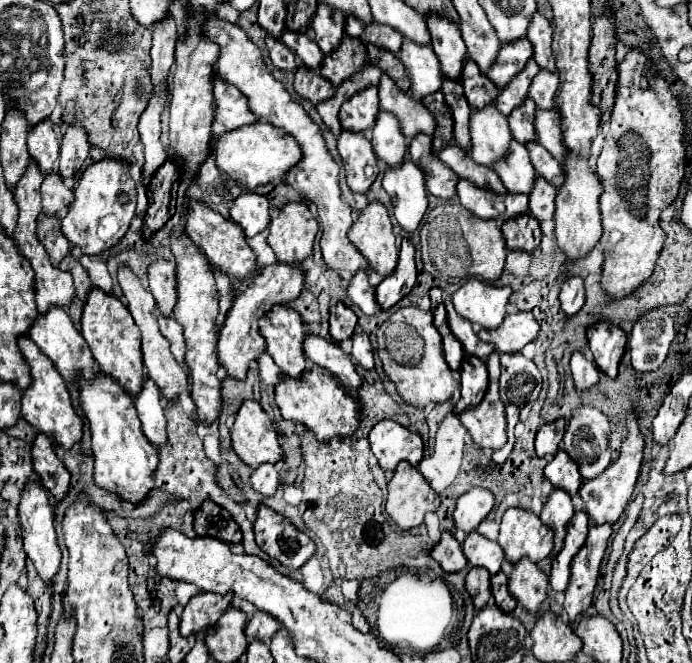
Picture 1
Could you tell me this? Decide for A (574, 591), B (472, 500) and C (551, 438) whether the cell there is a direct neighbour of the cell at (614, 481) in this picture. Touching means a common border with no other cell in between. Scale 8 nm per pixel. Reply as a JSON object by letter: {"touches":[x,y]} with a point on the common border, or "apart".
{"A":{"touches":[600,524]},"B":"apart","C":"apart"}

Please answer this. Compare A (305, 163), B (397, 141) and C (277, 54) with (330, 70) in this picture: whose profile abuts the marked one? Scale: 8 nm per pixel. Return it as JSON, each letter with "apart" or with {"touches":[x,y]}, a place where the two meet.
{"A":"apart","B":"apart","C":"apart"}

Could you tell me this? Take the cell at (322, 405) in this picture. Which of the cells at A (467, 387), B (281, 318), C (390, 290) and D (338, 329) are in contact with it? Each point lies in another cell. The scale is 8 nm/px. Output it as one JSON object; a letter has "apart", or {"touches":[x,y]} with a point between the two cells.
{"A":"apart","B":{"touches":[297,377]},"C":"apart","D":"apart"}

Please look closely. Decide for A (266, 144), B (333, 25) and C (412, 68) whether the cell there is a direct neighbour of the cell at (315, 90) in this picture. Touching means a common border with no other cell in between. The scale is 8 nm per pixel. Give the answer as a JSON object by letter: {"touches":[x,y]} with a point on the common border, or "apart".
{"A":"apart","B":"apart","C":"apart"}

